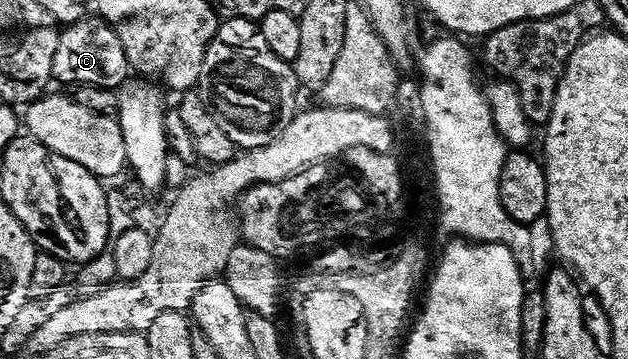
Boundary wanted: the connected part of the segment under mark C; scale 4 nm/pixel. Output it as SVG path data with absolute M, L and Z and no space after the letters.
M87 16L59 33L54 61L54 78L57 81L67 82L70 88L99 86L118 90L131 74L130 61L124 52L124 44L120 44L120 36L116 36L113 28L101 17Z

